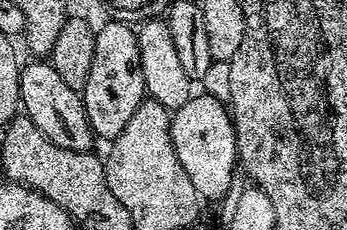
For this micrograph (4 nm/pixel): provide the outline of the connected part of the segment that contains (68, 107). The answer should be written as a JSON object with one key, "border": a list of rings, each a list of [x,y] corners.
{"border":[[[30,61],[21,68],[21,79],[19,89],[21,93],[21,110],[25,118],[30,119],[60,149],[72,149],[73,151],[90,151],[96,136],[90,122],[88,113],[82,104],[79,92],[68,87],[67,82],[56,73],[56,69],[50,61]]]}

